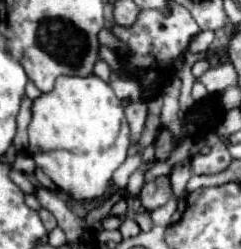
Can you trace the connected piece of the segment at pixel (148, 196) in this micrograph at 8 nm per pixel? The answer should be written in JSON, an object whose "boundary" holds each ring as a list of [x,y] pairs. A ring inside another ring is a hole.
{"boundary":[[[158,177],[156,181],[148,183],[142,187],[142,195],[140,195],[140,203],[146,211],[154,211],[158,207],[162,207],[168,199],[172,197],[172,187],[168,183],[166,177]]]}

